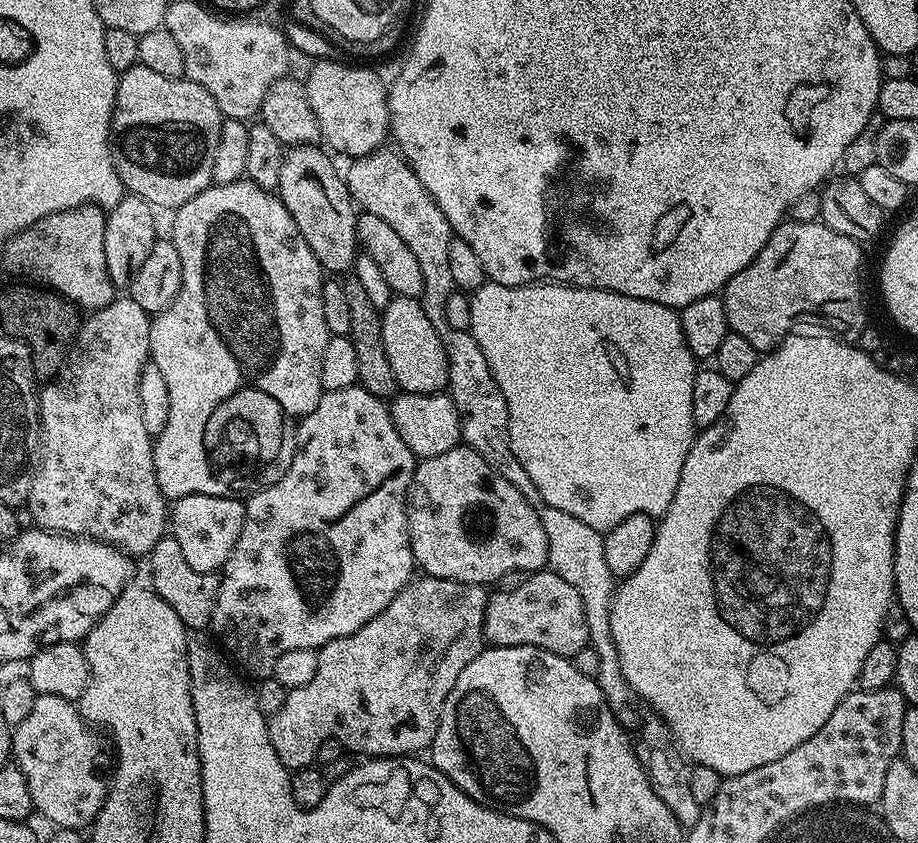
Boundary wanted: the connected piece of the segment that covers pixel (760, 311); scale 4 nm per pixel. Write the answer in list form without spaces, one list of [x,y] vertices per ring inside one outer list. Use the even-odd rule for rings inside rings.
[[[785,219],[774,234],[770,234],[766,246],[758,250],[756,257],[724,285],[722,299],[729,329],[742,334],[742,338],[746,338],[758,354],[767,354],[780,345],[785,336],[793,331],[792,323],[799,316],[817,316],[825,320],[837,337],[858,338],[869,323],[864,313],[864,296],[860,293],[860,248],[857,241],[830,230],[820,220],[798,222]]]

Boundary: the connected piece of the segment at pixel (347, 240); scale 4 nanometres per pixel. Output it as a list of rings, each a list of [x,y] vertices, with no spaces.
[[[316,144],[289,147],[284,153],[278,195],[286,210],[290,210],[294,226],[298,226],[302,238],[306,238],[306,246],[314,250],[314,258],[318,258],[325,273],[351,273],[358,255],[356,238],[358,208],[352,195],[348,193],[341,169],[340,172],[336,169],[336,164],[331,158],[333,159],[323,147]]]

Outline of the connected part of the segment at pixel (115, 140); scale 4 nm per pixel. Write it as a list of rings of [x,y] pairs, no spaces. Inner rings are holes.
[[[135,64],[130,70],[119,73],[116,82],[110,147],[118,178],[131,195],[150,202],[157,210],[180,208],[213,185],[214,157],[224,119],[226,117],[218,110],[218,102],[214,102],[202,86],[187,78],[165,78],[145,64]]]

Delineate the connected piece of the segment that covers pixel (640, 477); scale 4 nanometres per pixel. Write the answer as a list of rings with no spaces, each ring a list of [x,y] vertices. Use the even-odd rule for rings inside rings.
[[[485,282],[477,292],[471,293],[468,305],[470,331],[474,342],[482,346],[482,354],[486,354],[486,362],[490,362],[494,382],[498,382],[502,390],[502,398],[506,398],[506,410],[510,414],[510,450],[514,450],[514,458],[522,462],[522,470],[530,474],[544,501],[565,514],[578,518],[578,522],[594,526],[594,530],[602,533],[618,526],[622,518],[630,518],[630,514],[646,514],[653,518],[663,516],[678,490],[678,478],[682,478],[686,454],[690,454],[690,446],[698,435],[693,409],[694,378],[698,371],[698,361],[692,355],[690,346],[686,346],[679,311],[658,302],[630,298],[626,294],[618,294],[605,288],[577,288],[571,284],[555,282],[537,282],[522,286]]]

